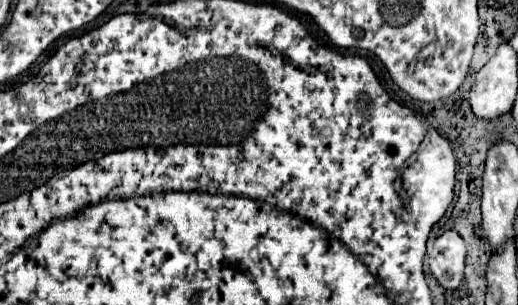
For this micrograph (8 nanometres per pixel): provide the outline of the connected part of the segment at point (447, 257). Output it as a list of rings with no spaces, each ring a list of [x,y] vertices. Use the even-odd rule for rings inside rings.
[[[448,229],[434,241],[430,253],[430,271],[438,283],[446,289],[456,289],[464,277],[464,255],[466,245],[458,231]]]

